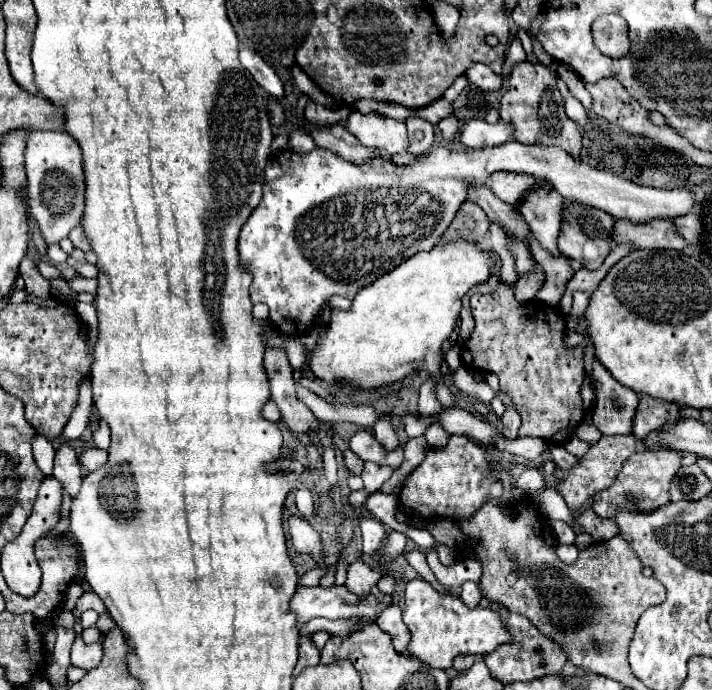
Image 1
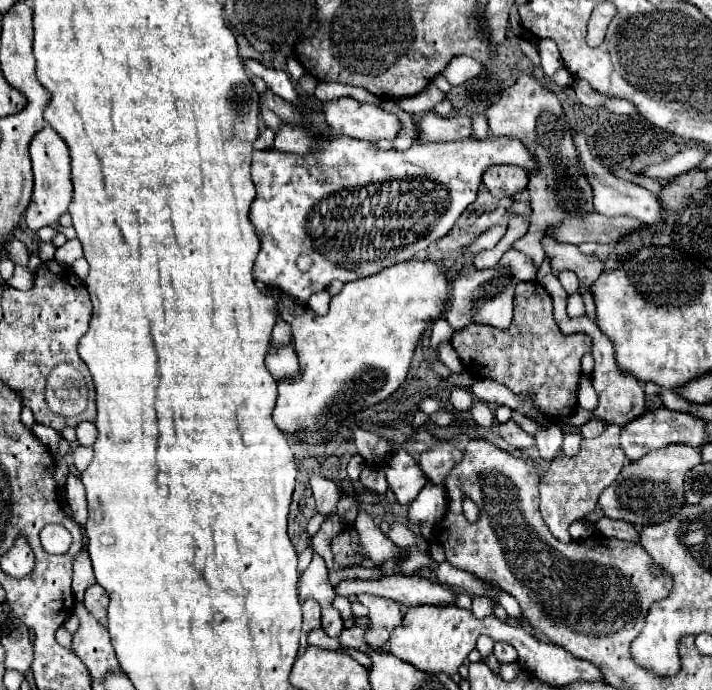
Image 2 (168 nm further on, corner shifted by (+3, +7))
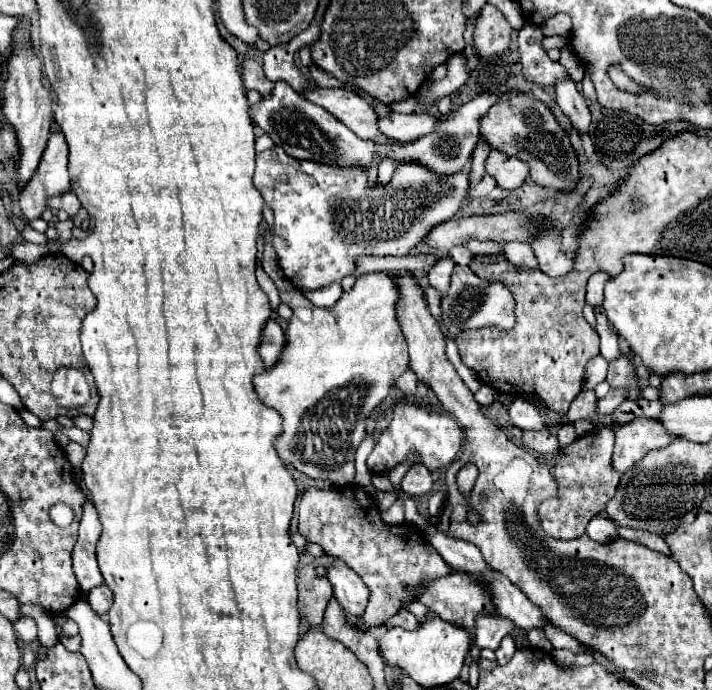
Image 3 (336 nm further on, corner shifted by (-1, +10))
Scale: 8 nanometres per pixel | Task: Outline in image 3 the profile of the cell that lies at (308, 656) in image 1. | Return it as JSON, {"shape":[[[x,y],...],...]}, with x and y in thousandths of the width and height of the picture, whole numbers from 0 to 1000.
{"shape":[[[445,812],[423,820],[420,838],[417,838],[417,846],[420,846],[420,870],[417,870],[420,890],[423,890],[423,896],[428,896],[434,901],[437,910],[451,907],[454,887],[459,881],[459,872],[468,864],[465,846],[454,835],[442,832],[445,820],[448,820]]]}

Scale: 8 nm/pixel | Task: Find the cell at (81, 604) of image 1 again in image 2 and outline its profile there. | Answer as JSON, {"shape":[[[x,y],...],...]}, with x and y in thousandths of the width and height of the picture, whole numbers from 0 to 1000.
{"shape":[[[128,848],[119,857],[119,868],[117,877],[122,880],[122,886],[136,897],[145,900],[150,894],[150,880],[153,880],[153,862],[142,848]]]}

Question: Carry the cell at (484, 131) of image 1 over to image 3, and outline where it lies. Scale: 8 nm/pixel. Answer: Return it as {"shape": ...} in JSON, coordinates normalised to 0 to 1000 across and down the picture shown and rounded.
{"shape":[[[580,162],[580,165],[544,165],[529,171],[532,191],[558,206],[580,206],[588,197],[597,197],[608,188],[614,180],[614,171],[597,165],[597,162]]]}

